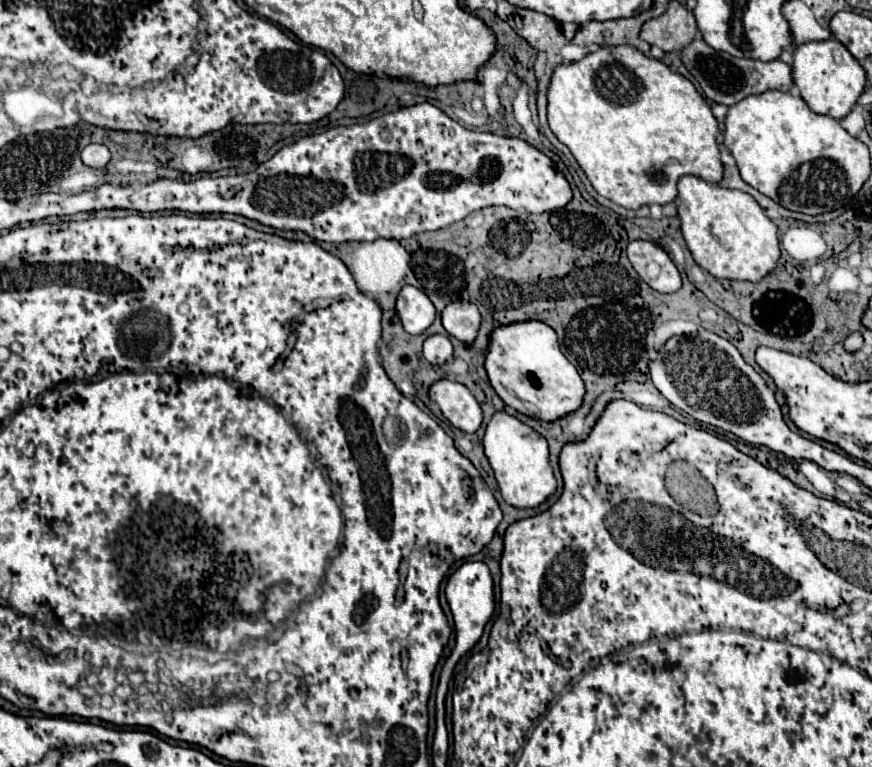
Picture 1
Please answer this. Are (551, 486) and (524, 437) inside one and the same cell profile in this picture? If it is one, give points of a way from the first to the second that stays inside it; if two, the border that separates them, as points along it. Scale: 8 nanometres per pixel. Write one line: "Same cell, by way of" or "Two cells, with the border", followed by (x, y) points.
Same cell, by way of (537, 466)

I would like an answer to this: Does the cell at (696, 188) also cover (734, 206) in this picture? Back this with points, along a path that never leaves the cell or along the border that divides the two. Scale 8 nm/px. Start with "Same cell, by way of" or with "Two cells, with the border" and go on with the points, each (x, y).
Same cell, by way of (718, 203)

